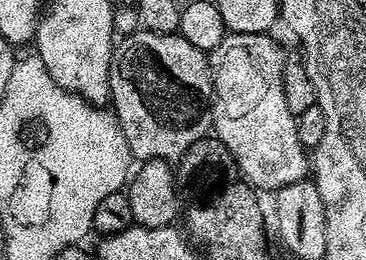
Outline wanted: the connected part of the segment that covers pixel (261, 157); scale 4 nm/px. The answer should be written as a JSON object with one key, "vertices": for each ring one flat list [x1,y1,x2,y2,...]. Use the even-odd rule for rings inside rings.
{"vertices":[[229,33,222,40,222,44,218,44,218,48,212,50,209,55,209,66,212,67,212,88,213,88,213,102,212,102,212,132,220,142,226,144,227,150,233,156,233,163,236,168,240,168,241,174,253,189,263,192,275,192,285,187,286,184,292,184,303,181,310,170,310,156,308,150,300,142,297,132,297,117,290,112,286,103,286,96,283,95,282,87,282,68,284,67,286,56,282,54,281,48,272,39,271,33,267,34,234,34]]}

